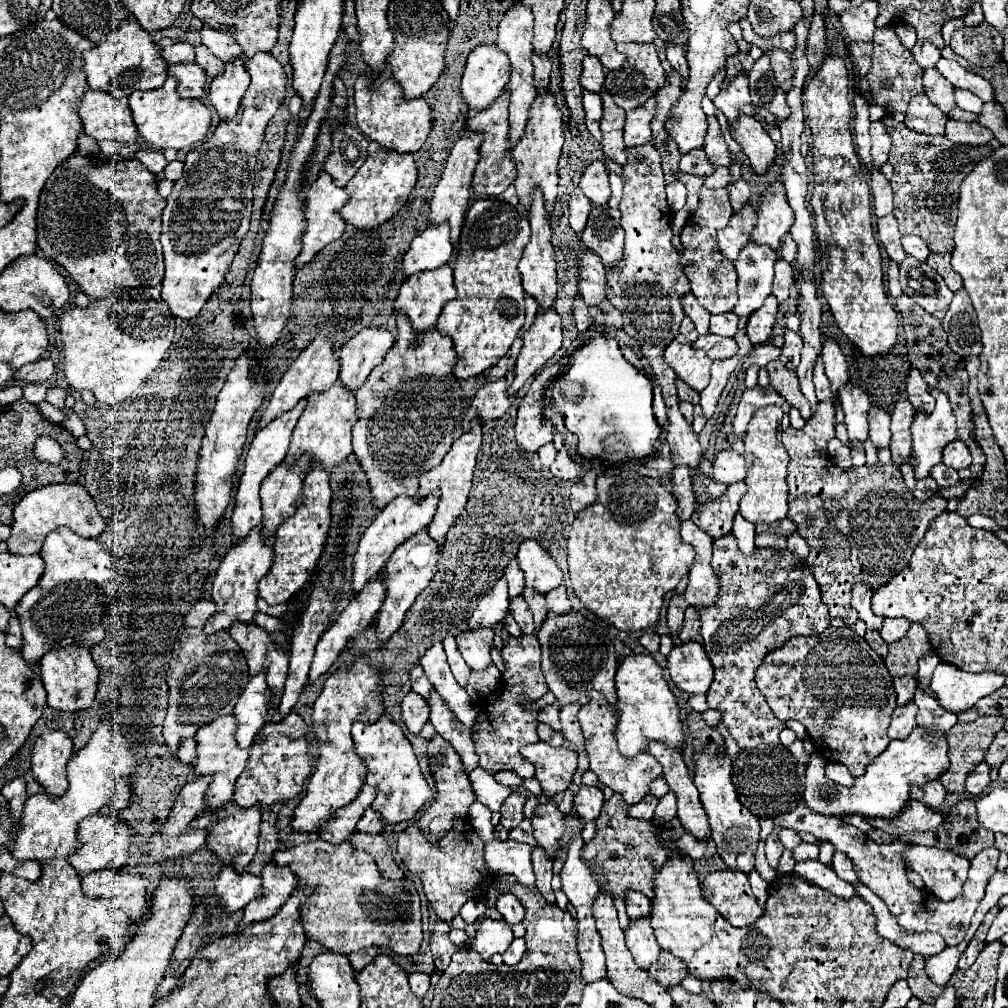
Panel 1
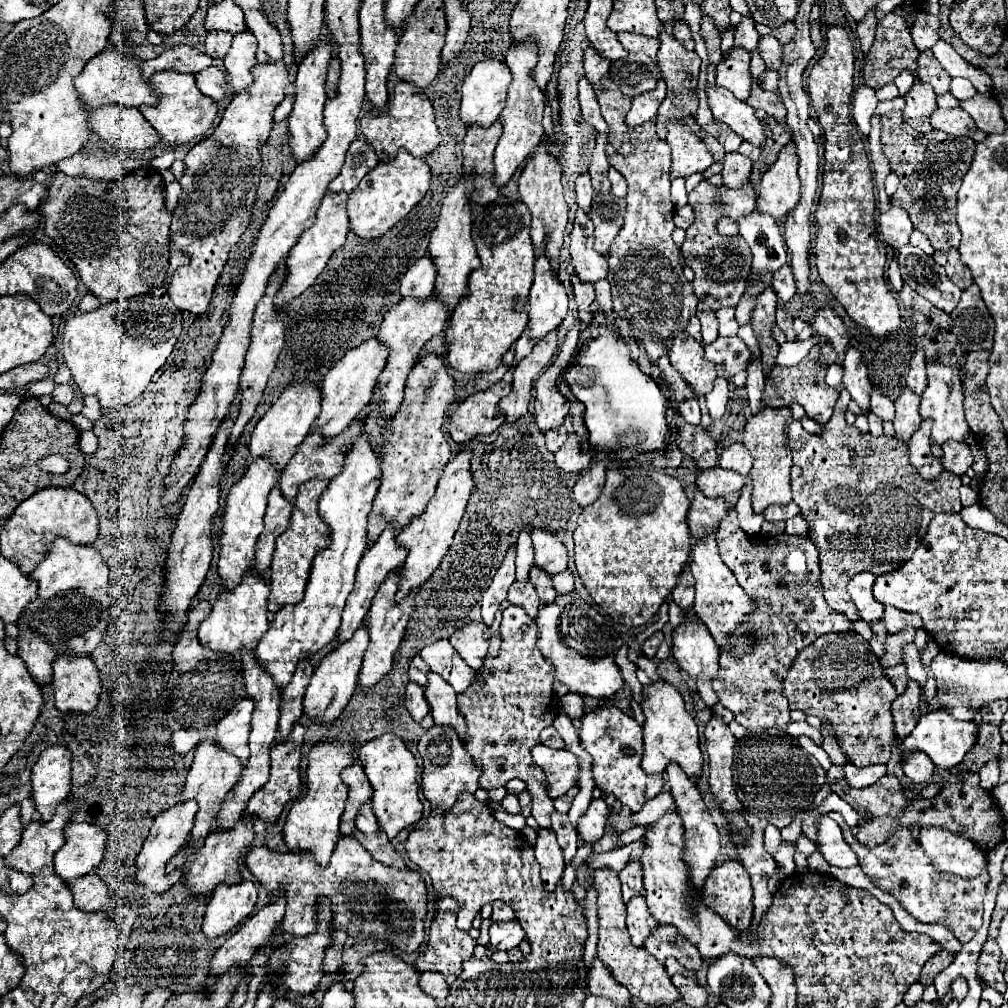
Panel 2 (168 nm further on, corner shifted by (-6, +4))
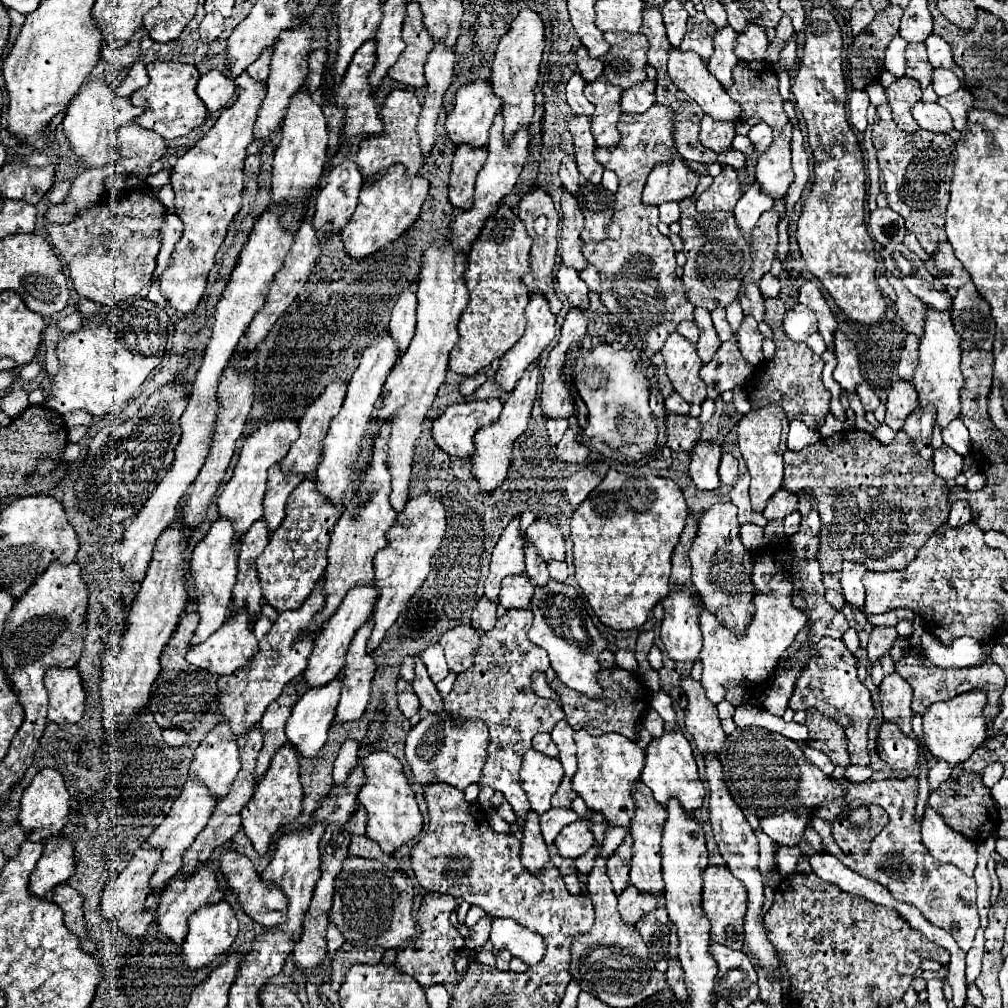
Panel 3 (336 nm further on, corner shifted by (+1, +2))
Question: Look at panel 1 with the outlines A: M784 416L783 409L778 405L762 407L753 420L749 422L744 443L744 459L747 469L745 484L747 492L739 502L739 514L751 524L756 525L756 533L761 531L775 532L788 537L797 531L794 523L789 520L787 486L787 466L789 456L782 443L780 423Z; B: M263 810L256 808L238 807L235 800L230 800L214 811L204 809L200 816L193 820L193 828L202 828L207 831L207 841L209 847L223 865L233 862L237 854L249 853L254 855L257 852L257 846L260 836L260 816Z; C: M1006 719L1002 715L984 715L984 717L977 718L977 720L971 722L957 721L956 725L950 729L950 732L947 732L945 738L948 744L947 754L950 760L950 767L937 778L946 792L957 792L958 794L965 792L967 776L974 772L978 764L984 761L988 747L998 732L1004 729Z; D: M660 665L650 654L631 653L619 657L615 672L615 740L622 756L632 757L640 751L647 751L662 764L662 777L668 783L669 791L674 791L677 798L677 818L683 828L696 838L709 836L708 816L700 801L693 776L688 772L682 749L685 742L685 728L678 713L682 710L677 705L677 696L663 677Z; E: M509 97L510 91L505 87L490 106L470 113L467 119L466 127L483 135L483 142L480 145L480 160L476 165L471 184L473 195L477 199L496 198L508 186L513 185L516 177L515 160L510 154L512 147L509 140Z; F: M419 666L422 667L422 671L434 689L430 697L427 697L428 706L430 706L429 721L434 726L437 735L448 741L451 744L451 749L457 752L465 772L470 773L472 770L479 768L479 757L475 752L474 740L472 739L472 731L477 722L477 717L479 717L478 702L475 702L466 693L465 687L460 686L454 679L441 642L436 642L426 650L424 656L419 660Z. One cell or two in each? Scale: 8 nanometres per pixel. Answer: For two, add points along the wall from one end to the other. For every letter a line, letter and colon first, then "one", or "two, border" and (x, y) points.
A: two, border (786, 517), (780, 521), (757, 526)
B: one
C: one
D: two, border (647, 750), (647, 745), (653, 739), (663, 741), (681, 750)
E: one
F: two, border (434, 689), (452, 714), (471, 731)

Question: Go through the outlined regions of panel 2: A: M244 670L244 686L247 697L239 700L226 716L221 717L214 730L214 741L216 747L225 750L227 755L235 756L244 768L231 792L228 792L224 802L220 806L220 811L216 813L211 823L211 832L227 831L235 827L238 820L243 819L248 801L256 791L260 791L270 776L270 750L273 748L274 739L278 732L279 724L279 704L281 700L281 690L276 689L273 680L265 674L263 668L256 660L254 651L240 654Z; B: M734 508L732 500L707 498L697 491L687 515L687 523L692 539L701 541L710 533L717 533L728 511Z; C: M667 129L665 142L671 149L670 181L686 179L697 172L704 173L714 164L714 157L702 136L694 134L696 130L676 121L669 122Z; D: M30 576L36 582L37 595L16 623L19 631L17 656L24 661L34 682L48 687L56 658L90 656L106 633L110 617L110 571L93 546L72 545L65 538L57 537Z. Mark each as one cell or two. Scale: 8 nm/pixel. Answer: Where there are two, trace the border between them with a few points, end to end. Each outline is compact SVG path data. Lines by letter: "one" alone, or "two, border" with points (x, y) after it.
A: two, border (246, 697), (252, 703), (252, 710), (248, 722), (249, 756), (244, 765)
B: one
C: one
D: one

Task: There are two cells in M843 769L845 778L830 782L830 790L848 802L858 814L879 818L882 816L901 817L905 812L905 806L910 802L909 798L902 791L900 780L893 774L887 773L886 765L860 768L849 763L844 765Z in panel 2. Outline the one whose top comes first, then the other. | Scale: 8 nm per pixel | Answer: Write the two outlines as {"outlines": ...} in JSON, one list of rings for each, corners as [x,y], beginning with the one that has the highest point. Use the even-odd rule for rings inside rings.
{"outlines":[[[[846,764],[843,766],[845,779],[851,783],[854,788],[862,788],[870,786],[878,781],[882,776],[886,775],[886,765],[871,765],[865,768],[854,766],[854,764]]],[[[886,773],[878,781],[862,788],[854,788],[845,778],[829,783],[830,790],[860,815],[872,818],[882,816],[901,817],[909,798],[901,788],[901,782],[893,774]]]]}

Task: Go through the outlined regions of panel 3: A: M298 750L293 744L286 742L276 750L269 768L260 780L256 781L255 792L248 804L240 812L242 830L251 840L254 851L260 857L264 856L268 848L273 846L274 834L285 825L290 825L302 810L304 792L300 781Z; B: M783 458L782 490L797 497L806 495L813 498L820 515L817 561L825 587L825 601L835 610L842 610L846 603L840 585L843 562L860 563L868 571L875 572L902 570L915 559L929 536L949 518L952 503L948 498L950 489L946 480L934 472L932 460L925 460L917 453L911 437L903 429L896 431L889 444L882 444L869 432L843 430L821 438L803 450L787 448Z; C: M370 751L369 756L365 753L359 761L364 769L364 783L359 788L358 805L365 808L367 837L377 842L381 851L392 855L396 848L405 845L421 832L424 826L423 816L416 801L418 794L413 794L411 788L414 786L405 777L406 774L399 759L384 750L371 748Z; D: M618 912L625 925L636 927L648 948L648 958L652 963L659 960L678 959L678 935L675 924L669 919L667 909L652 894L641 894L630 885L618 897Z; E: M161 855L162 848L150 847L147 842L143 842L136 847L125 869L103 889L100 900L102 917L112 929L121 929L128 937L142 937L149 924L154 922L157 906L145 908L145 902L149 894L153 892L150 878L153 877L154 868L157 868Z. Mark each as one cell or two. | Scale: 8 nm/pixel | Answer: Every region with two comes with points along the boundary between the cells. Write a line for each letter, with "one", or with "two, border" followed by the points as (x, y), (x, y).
A: one
B: one
C: one
D: two, border (659, 902), (656, 907), (645, 913), (636, 922), (636, 926)
E: one

